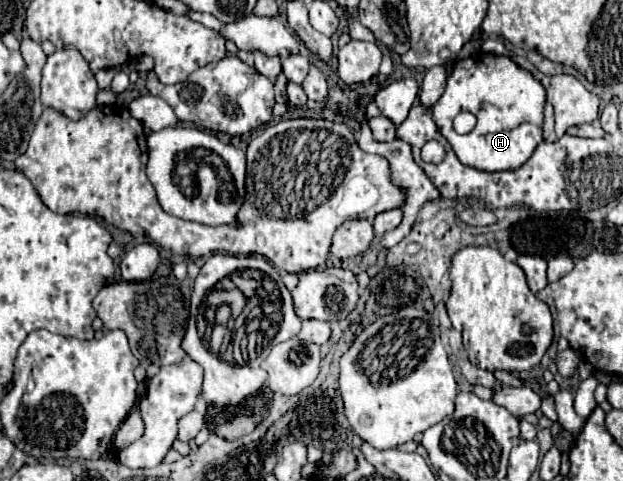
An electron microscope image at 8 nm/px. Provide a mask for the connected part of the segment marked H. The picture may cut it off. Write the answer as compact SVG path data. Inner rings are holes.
M475 53L467 59L459 59L453 67L453 73L447 77L447 87L441 99L433 107L433 119L437 123L437 129L441 135L451 143L455 155L461 163L481 169L481 171L507 171L521 167L535 151L535 147L541 143L541 127L543 127L543 109L545 109L547 93L543 83L533 77L531 71L517 65L507 55L491 55L491 53ZM459 111L469 111L477 117L477 125L471 133L459 135L453 129L453 119Z

